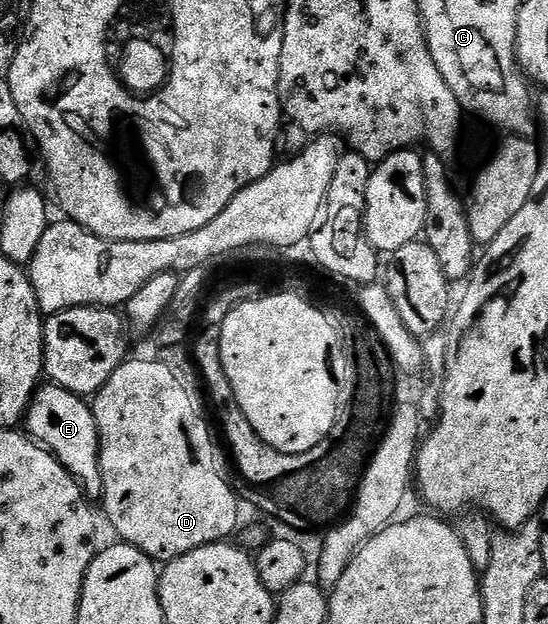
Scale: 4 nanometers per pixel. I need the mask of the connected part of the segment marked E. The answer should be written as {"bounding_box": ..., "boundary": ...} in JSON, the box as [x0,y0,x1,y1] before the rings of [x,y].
{"bounding_box":[26,382,104,498],"boundary":[[[51,382],[36,389],[26,417],[27,435],[49,448],[70,470],[85,493],[92,498],[104,495],[104,479],[100,473],[100,431],[85,397],[75,396],[70,390]]]}

